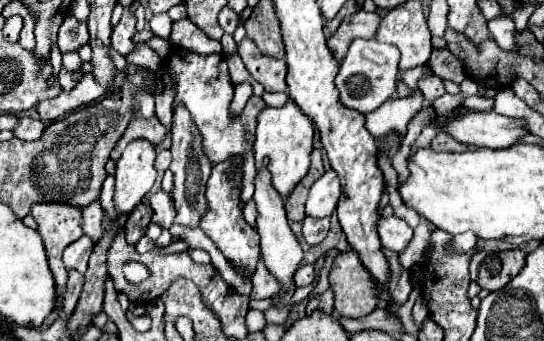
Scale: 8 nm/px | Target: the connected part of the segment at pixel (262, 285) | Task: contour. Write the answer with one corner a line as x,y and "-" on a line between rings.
259,259
257,269
253,273
253,291
251,291
251,299
267,299
267,297
275,297
281,287
279,281
269,273
269,269
265,267
263,259

